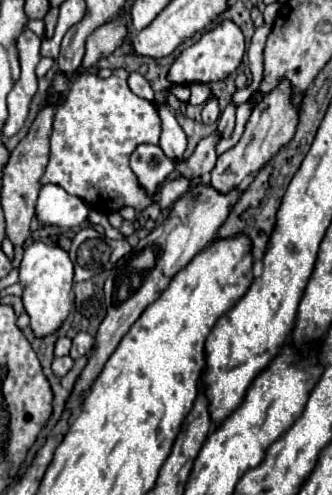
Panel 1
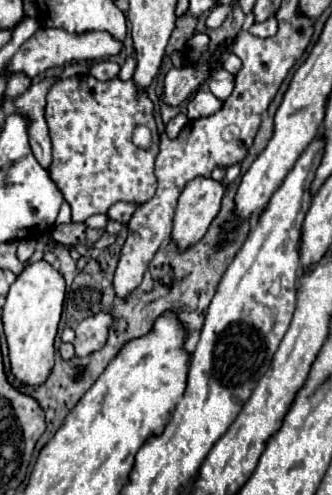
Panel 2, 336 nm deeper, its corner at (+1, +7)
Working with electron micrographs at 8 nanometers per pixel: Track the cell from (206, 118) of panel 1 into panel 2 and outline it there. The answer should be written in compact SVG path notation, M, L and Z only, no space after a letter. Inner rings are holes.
M201 88L195 92L195 96L187 104L187 118L197 120L203 116L211 116L219 112L219 108L221 108L221 100L217 100L207 88Z

